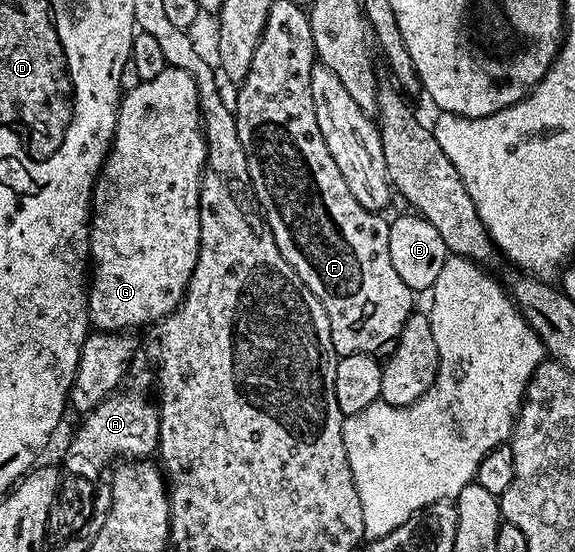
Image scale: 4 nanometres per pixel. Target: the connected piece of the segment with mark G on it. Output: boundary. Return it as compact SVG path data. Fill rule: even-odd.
M169 66L158 78L133 85L123 93L112 147L92 189L90 260L94 267L88 288L88 319L91 327L101 332L136 330L132 328L159 322L179 307L196 269L201 237L199 188L207 161L207 142L194 78L186 70Z

